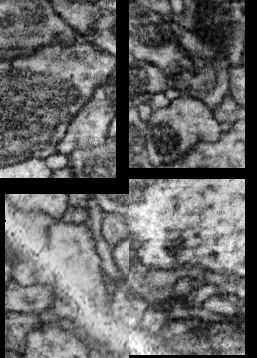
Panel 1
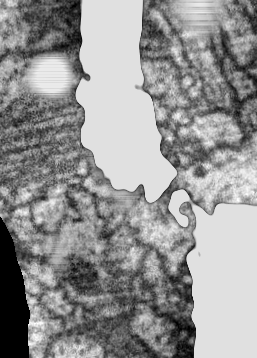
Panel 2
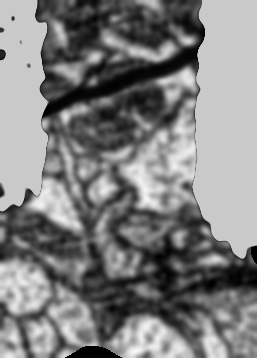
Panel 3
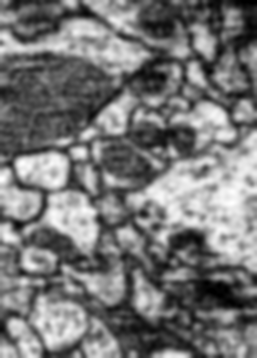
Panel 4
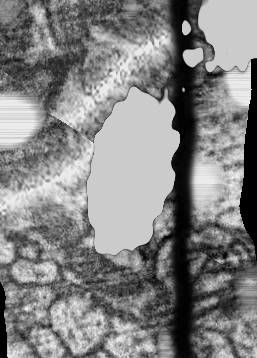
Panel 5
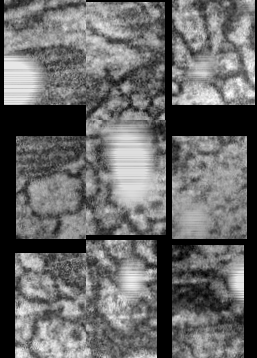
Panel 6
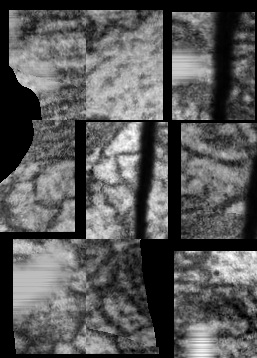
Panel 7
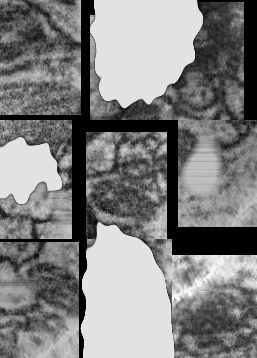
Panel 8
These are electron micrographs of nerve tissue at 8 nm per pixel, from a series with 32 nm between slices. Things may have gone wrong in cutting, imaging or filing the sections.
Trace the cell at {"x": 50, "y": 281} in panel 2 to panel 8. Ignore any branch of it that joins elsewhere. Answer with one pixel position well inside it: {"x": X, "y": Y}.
{"x": 6, "y": 271}

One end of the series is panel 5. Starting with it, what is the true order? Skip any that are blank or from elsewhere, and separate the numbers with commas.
5, 3, 1, 8, 4, 6, 7, 2

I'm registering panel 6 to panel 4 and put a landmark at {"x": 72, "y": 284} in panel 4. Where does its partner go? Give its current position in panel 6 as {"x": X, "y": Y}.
{"x": 70, "y": 305}

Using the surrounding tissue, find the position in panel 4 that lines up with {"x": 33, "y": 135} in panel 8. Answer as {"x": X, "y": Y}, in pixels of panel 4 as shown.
{"x": 56, "y": 103}

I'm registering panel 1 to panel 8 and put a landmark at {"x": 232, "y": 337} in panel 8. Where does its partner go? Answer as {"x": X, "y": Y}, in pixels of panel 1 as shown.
{"x": 195, "y": 320}

